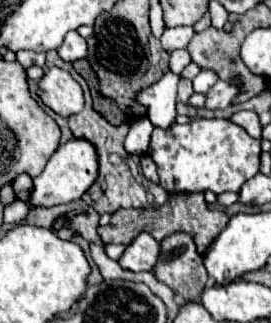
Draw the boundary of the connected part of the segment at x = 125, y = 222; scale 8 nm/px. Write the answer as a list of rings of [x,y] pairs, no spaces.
[[[173,193],[171,199],[159,207],[159,209],[121,209],[115,211],[111,215],[111,223],[107,227],[99,227],[99,235],[103,239],[103,243],[125,243],[129,245],[139,233],[149,233],[153,235],[157,241],[163,241],[165,237],[183,231],[189,233],[195,239],[197,251],[205,253],[205,249],[213,243],[213,239],[217,239],[219,231],[225,229],[225,225],[229,223],[229,217],[221,211],[209,211],[203,199],[203,193]]]

